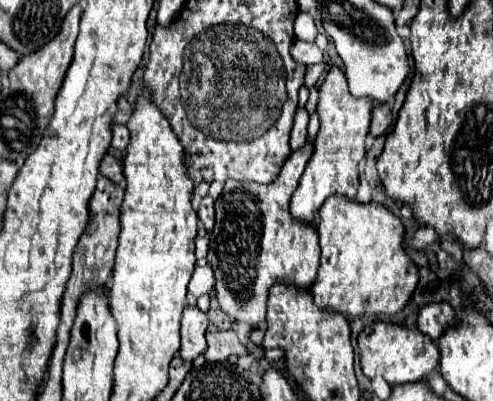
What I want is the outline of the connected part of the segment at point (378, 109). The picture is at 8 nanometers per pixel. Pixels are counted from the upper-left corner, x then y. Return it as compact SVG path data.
M376 104L372 110L372 124L370 124L370 134L382 136L392 124L392 114L390 114L390 104Z

